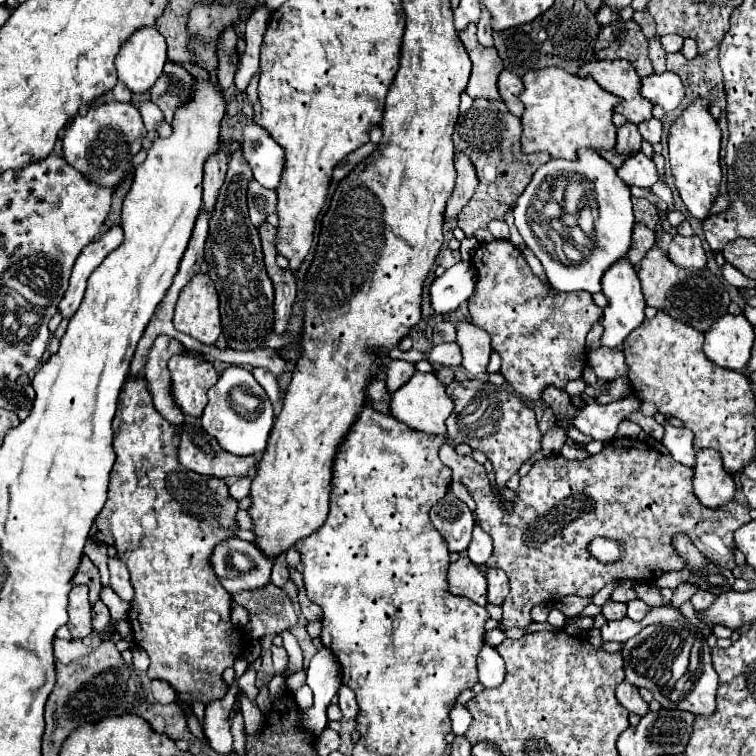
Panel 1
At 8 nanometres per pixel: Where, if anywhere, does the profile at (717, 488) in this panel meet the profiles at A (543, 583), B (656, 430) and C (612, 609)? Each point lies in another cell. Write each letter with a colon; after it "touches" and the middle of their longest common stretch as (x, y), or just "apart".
A: touches (699, 499)
B: apart
C: apart

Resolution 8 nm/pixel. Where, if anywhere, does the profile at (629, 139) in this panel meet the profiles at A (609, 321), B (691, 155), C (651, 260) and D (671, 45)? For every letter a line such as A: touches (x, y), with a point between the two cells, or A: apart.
A: apart
B: apart
C: apart
D: apart

